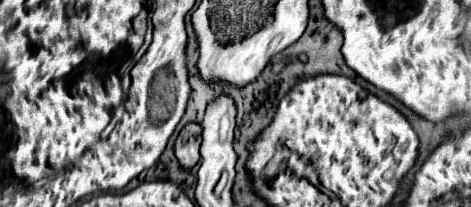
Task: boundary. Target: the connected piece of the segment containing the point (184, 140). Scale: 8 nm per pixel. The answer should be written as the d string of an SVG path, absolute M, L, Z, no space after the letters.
M189 122L183 126L175 140L175 156L183 168L193 168L199 162L199 144L201 144L201 124Z

